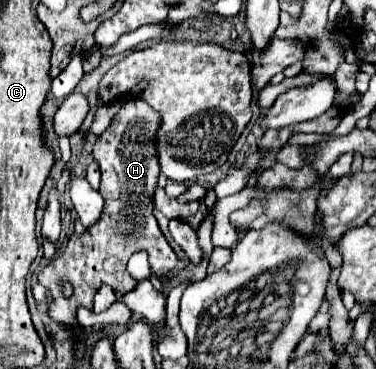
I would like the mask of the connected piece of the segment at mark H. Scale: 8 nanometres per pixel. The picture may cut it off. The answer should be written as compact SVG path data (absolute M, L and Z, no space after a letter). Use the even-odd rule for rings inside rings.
M127 101L121 107L121 111L113 117L111 125L97 137L97 143L93 147L93 155L95 155L95 161L101 167L101 187L99 187L99 193L105 199L105 209L103 209L101 221L97 221L97 225L93 225L93 229L87 229L83 235L75 235L73 233L69 237L67 249L63 251L63 255L59 255L57 259L53 259L39 273L39 283L49 289L49 297L51 297L49 315L55 321L75 327L77 325L77 319L75 319L77 307L83 305L83 307L91 309L93 307L93 295L97 293L97 289L103 283L105 285L111 285L117 295L123 295L123 293L135 289L137 281L127 273L127 261L129 261L129 257L135 251L147 249L149 263L151 263L151 271L155 275L169 273L169 271L175 269L177 255L169 247L169 243L163 237L163 233L161 233L161 229L157 225L157 219L153 215L153 189L157 185L157 175L159 175L159 169L157 169L157 153L153 153L153 137L155 137L155 131L157 131L157 113L153 113L153 109L149 109L149 105L145 105L141 101ZM63 283L71 283L73 285L73 295L71 297L65 297L63 295Z

